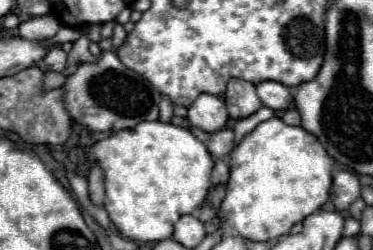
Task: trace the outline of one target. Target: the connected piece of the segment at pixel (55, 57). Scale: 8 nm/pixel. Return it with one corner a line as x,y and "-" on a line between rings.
52,46
44,58
44,64
48,70
54,70
54,72
62,72
66,68
66,58
68,54
60,48
60,46

